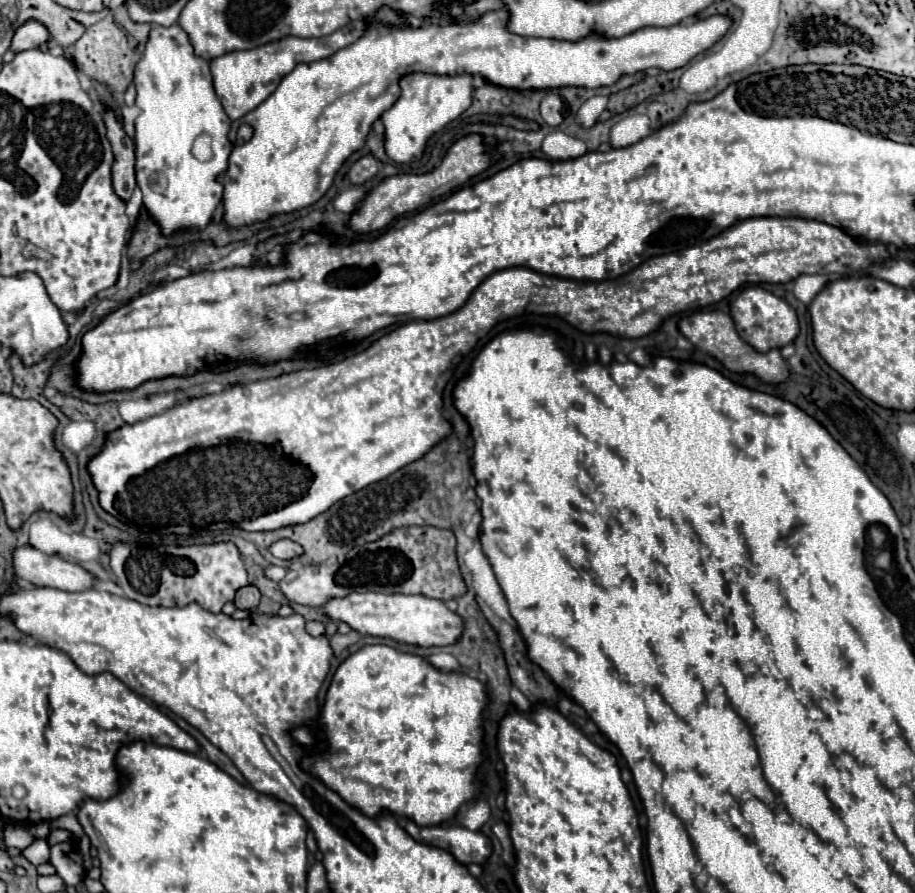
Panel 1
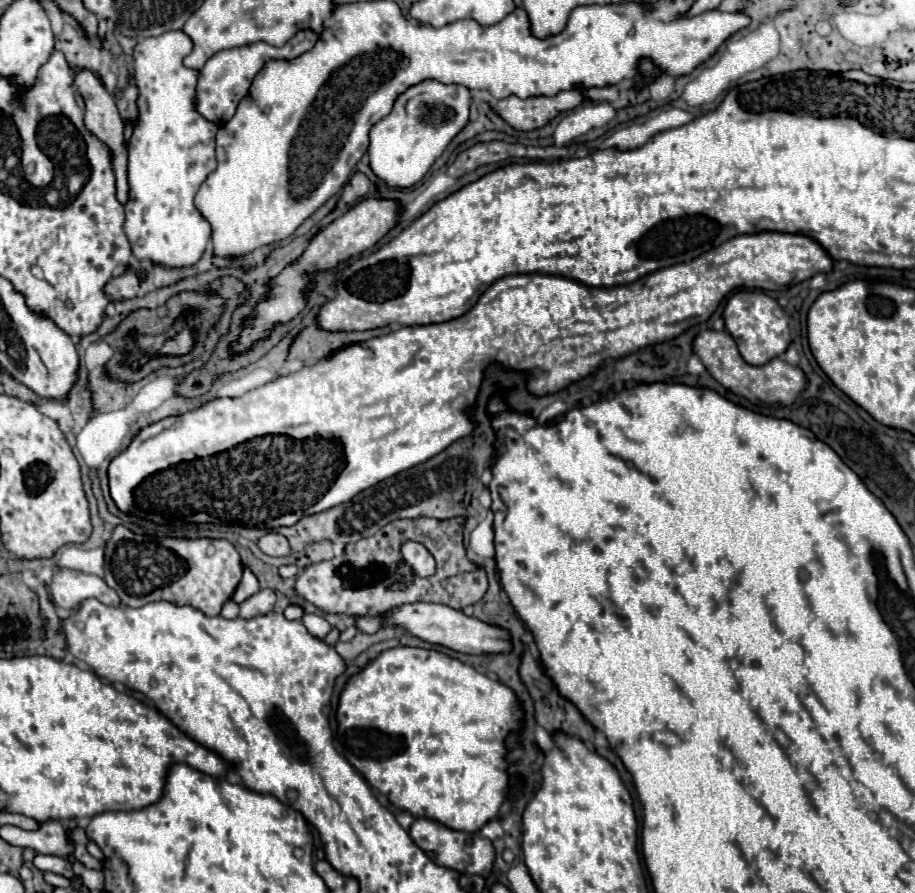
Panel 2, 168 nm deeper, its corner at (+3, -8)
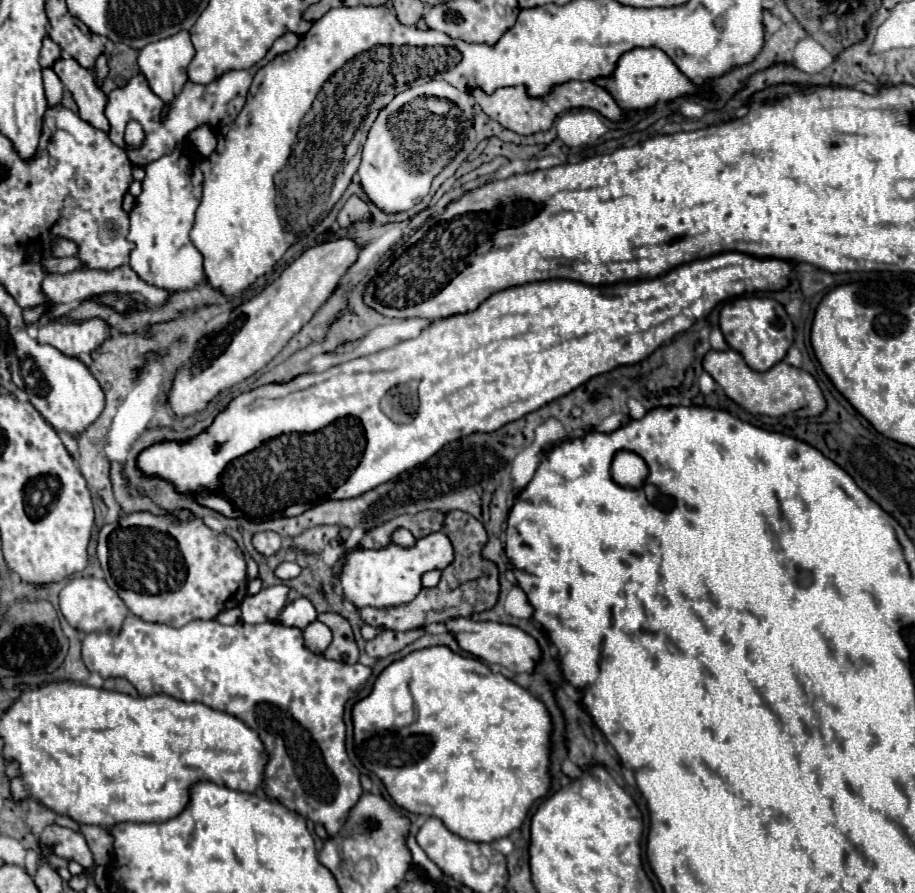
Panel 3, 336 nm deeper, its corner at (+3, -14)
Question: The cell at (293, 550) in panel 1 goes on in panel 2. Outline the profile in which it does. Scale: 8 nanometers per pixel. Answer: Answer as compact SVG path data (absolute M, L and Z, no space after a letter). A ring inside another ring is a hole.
M268 532L266 536L262 536L258 540L258 546L268 556L288 556L290 554L288 540L282 534L278 534L278 532Z

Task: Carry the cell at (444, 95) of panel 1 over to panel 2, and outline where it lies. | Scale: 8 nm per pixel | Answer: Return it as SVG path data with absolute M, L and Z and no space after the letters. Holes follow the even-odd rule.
M424 80L398 94L388 116L370 130L370 168L392 188L412 188L418 184L434 160L446 150L450 140L466 126L470 114L470 90L460 84Z

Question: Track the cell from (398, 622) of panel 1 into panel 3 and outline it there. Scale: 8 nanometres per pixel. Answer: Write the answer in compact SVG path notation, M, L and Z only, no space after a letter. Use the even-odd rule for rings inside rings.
M452 618L446 622L446 628L450 634L454 634L458 646L476 656L482 662L492 662L508 668L514 674L520 672L532 672L536 660L540 658L540 648L532 636L528 636L524 630L516 626L506 626L506 624L496 624L496 622L476 622L470 618Z

